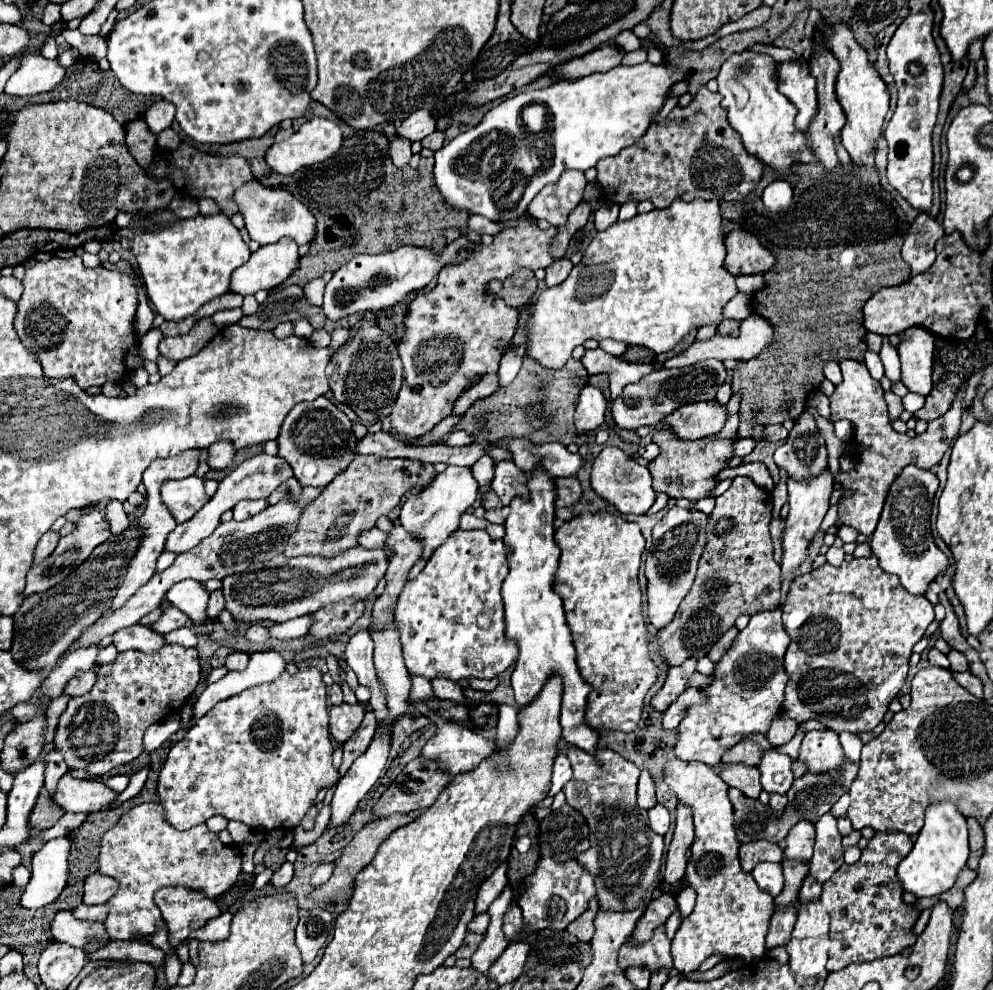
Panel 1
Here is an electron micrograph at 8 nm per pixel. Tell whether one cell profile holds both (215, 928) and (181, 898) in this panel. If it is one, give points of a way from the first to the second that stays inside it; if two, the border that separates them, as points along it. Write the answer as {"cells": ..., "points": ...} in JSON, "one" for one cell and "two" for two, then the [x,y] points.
{"cells":"two","points":[[190,938],[191,932],[201,929],[210,919],[214,919],[214,917],[221,913]]}

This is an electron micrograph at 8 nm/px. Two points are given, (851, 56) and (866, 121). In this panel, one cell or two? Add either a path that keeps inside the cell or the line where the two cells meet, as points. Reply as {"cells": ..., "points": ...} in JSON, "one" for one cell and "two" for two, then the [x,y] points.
{"cells":"one","points":[[858,88]]}

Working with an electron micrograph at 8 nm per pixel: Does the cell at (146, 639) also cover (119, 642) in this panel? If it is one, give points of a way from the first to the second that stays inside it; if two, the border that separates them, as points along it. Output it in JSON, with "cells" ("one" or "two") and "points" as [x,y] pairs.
{"cells":"one","points":[[133,642]]}

